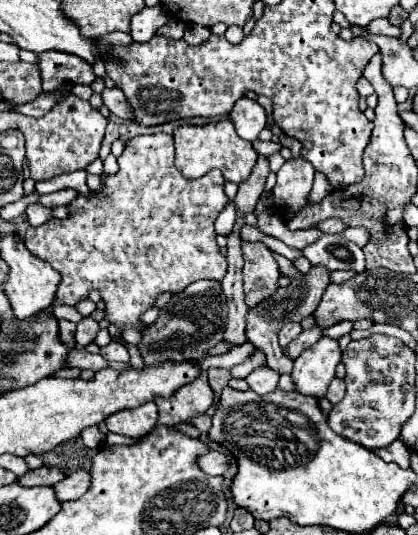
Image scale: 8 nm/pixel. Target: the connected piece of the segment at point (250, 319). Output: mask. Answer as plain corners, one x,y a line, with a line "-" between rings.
311,266
311,270
307,274
303,274
297,280
291,280
289,286
279,288
275,292
275,298
271,298
271,302
263,302
263,306
255,306
255,310
249,308
247,320
245,320
247,322
247,326
245,326
247,340
251,344
265,344
263,352
267,354
267,362
273,370
279,370
283,374
283,372
289,372
289,368
285,364
291,364
291,360
287,360
285,356
271,356
273,352
281,354
281,348
279,348
279,342
277,342
277,332
281,330
281,326
285,322
289,322
289,320
291,322
301,322
303,318
307,318
315,312
325,288
331,284
329,276
331,276
331,272
325,266

